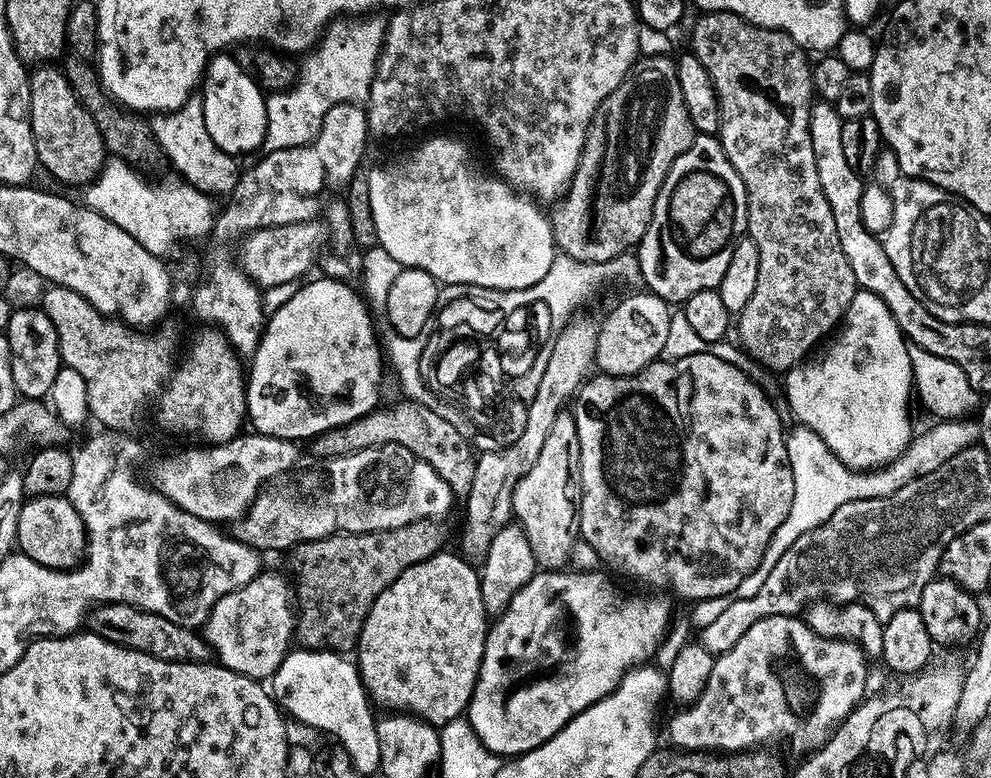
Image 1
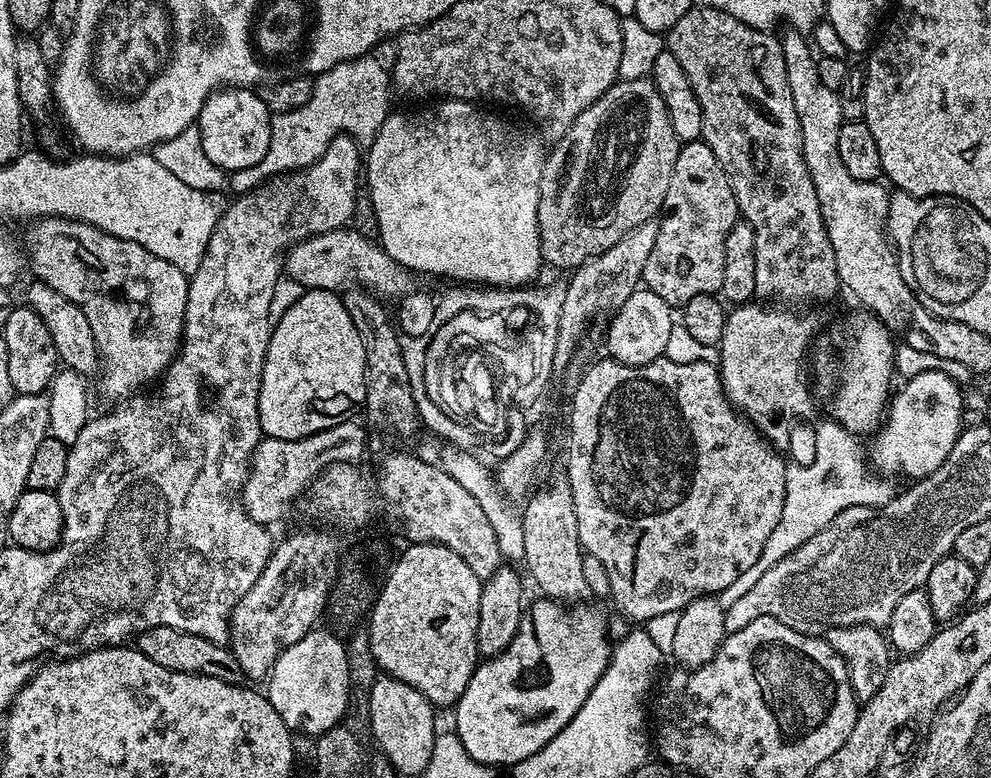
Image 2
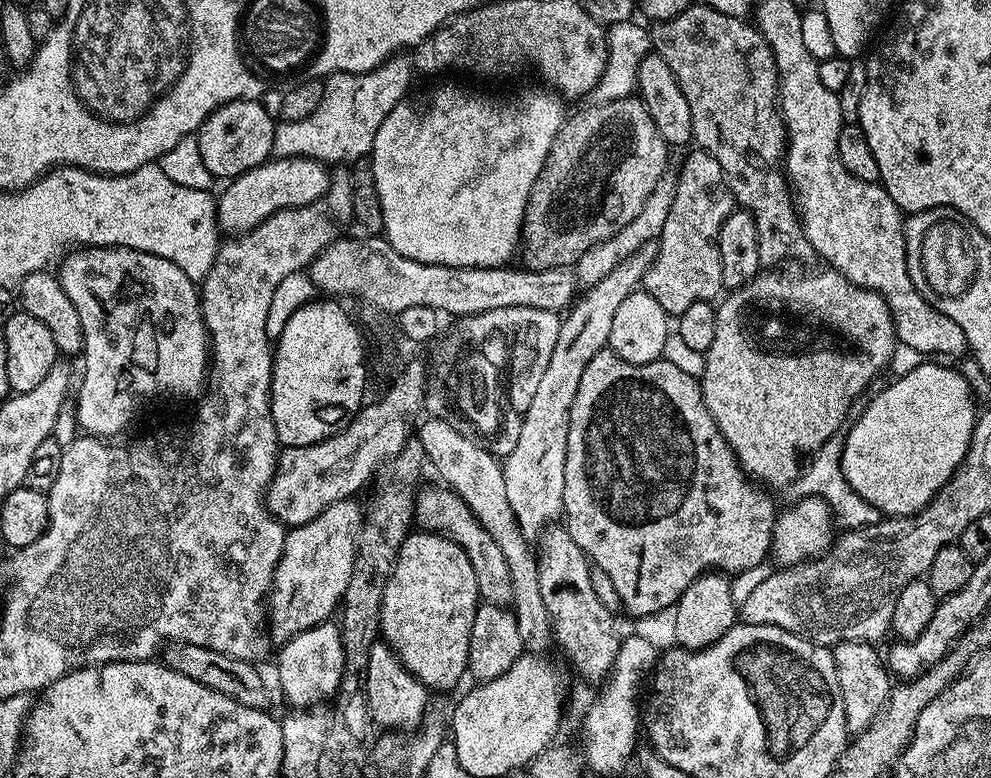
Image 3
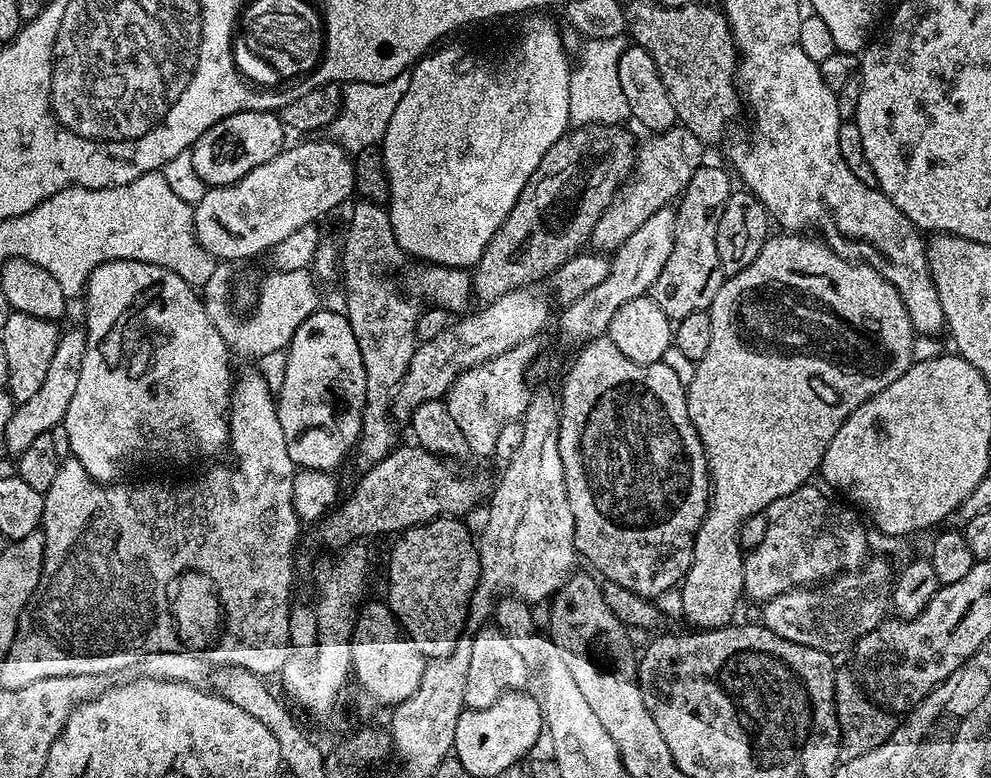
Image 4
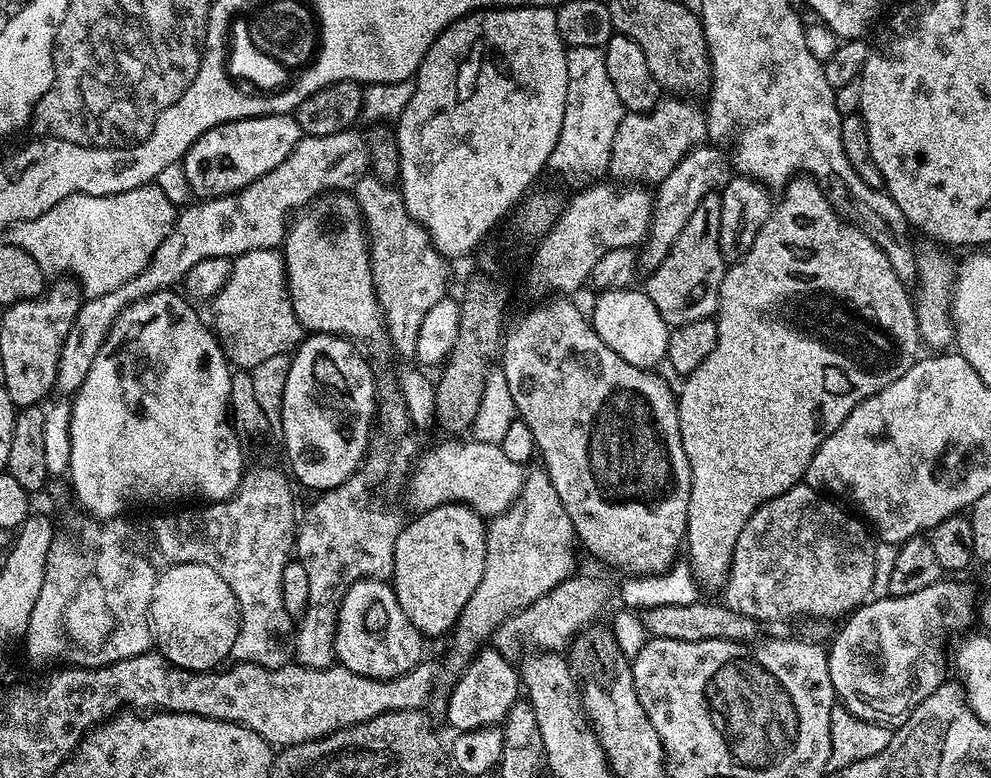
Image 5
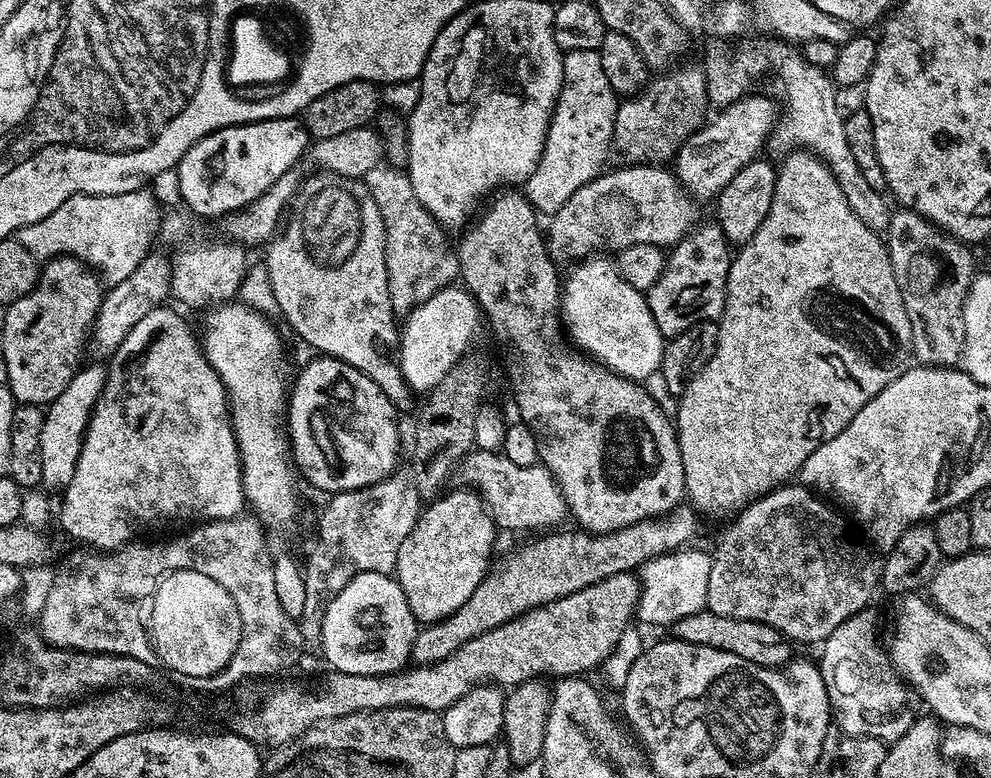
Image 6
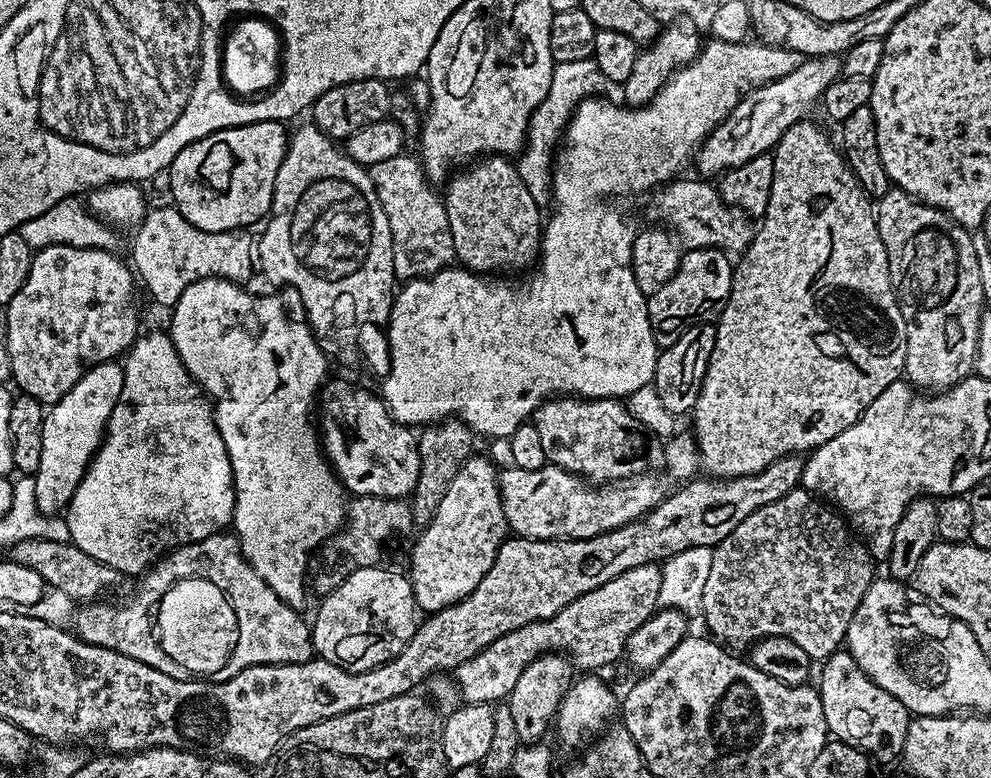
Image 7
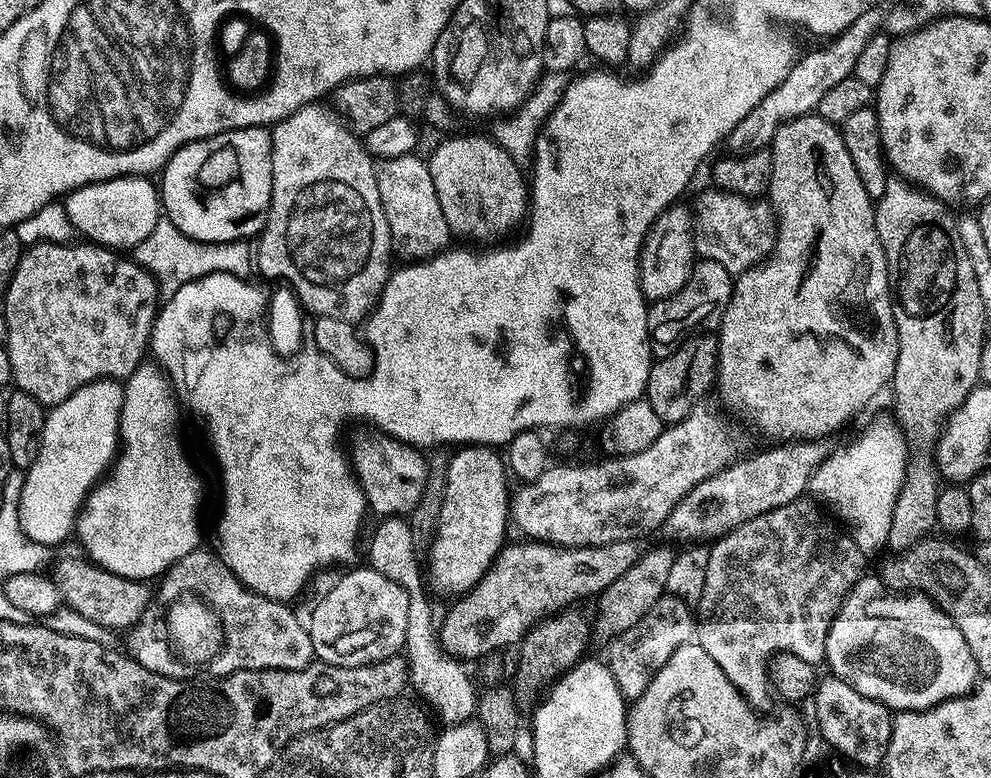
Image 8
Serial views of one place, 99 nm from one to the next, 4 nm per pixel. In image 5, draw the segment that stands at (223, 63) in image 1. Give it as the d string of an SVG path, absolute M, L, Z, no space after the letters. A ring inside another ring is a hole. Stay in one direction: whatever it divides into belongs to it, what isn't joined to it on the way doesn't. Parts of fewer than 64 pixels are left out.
M292 114L252 116L248 120L232 120L229 124L220 124L217 128L210 129L188 147L188 153L184 155L182 161L186 178L189 180L191 195L212 200L215 196L229 196L231 192L237 192L239 188L244 188L258 178L262 178L262 174L274 170L274 166L281 164L291 154L300 139L302 139L302 133L295 115Z

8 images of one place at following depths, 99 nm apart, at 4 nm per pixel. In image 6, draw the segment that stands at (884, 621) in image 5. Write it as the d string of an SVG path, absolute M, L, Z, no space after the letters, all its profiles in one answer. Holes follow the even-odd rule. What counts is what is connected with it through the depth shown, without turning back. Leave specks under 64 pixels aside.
M868 610L859 612L827 636L818 667L839 731L845 736L869 736L895 742L906 734L913 721L911 715L900 716L900 707L907 702L910 688L893 668L889 653L880 649L876 641L876 620L870 613Z

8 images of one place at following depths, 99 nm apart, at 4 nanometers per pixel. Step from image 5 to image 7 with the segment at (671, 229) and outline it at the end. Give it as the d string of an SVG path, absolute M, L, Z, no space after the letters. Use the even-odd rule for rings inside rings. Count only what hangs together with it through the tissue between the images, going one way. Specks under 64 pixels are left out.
M839 55L808 58L788 76L777 75L769 84L753 88L741 96L731 114L696 149L694 165L700 171L697 173L704 178L716 178L730 168L742 166L742 162L750 162L750 158L771 153L782 134L786 134L790 126L805 119L815 104L817 107L825 90L841 75L842 60Z

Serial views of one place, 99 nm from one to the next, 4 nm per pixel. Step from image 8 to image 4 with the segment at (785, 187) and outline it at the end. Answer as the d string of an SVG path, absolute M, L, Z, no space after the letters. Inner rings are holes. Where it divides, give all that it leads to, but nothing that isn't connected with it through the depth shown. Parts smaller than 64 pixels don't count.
M808 234L780 235L784 236L769 235L758 258L754 258L754 262L750 262L750 266L746 266L746 270L727 277L723 286L718 290L718 294L714 294L712 307L707 309L713 333L710 338L710 346L706 349L706 358L695 361L694 378L686 388L690 418L696 428L698 438L702 442L704 453L708 455L708 475L710 477L708 513L700 520L692 547L692 564L685 572L684 579L678 588L682 596L683 619L688 619L693 624L689 625L696 630L722 628L733 623L735 616L732 615L735 614L736 607L740 604L740 596L745 595L745 553L742 551L740 542L740 527L744 525L744 522L752 516L761 515L778 498L786 498L786 494L805 487L811 481L808 479L819 473L822 458L826 454L834 434L838 434L842 422L846 422L846 418L850 418L850 414L854 410L858 410L858 406L865 404L871 396L886 390L886 386L890 386L898 378L902 378L902 374L906 374L906 370L914 363L912 358L914 333L910 318L906 314L906 306L902 302L898 290L894 290L894 286L890 286L890 282L886 282L886 278L882 278L882 274L878 274L878 270L874 270L869 264L843 260L838 254L834 254L834 250L828 248L823 239L811 240L810 237L804 236Z

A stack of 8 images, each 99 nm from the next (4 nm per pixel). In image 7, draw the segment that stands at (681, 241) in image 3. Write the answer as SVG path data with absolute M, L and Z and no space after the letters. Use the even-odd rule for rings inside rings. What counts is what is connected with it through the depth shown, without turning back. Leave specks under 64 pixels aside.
M689 248L681 255L680 265L675 274L653 294L647 297L648 317L652 330L657 334L663 332L679 333L692 324L715 322L719 320L722 310L728 305L732 289L734 264L729 253L721 248Z

